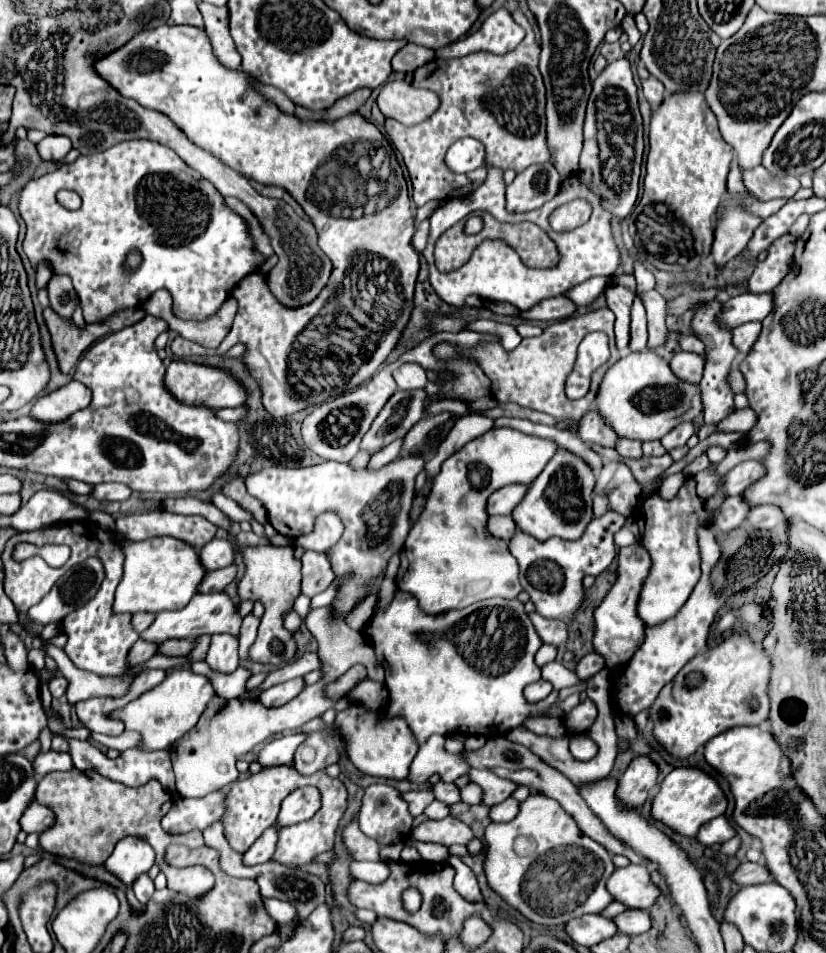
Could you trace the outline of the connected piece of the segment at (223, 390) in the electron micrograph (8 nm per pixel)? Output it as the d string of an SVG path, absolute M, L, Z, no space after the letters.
M172 361L164 373L164 387L168 393L184 403L184 405L202 405L208 409L222 409L222 407L240 407L246 399L244 389L238 385L236 379L232 379L226 371L206 367L206 365L196 365L196 363L186 363L186 361Z

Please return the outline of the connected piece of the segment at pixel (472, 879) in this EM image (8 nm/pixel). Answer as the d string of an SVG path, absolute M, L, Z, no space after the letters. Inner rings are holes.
M449 856L446 863L456 871L453 885L458 893L469 902L484 901L475 874L461 858Z

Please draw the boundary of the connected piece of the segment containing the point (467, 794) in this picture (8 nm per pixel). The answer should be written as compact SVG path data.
M468 783L466 787L460 789L460 799L462 799L462 803L480 803L480 795L482 795L482 791L480 791L480 787L476 787L474 783Z

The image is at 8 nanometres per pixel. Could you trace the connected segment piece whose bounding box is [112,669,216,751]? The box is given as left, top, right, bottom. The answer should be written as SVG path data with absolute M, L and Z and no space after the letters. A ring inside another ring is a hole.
M178 669L170 671L168 677L158 687L154 687L154 691L146 691L138 699L130 701L124 709L116 711L112 717L122 719L126 729L142 733L144 749L170 749L176 739L184 737L198 723L200 715L214 697L216 691L206 675L196 675L190 669Z

